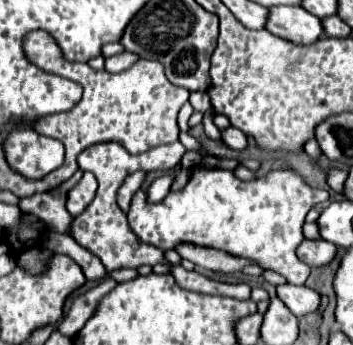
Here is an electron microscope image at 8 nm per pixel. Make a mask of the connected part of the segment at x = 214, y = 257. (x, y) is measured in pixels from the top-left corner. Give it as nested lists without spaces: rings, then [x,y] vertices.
[[[179,243],[175,247],[175,251],[181,255],[181,259],[189,259],[203,269],[211,269],[211,271],[219,271],[219,273],[235,273],[235,271],[241,271],[247,265],[257,265],[255,261],[229,255],[229,253],[213,249],[213,247]]]

